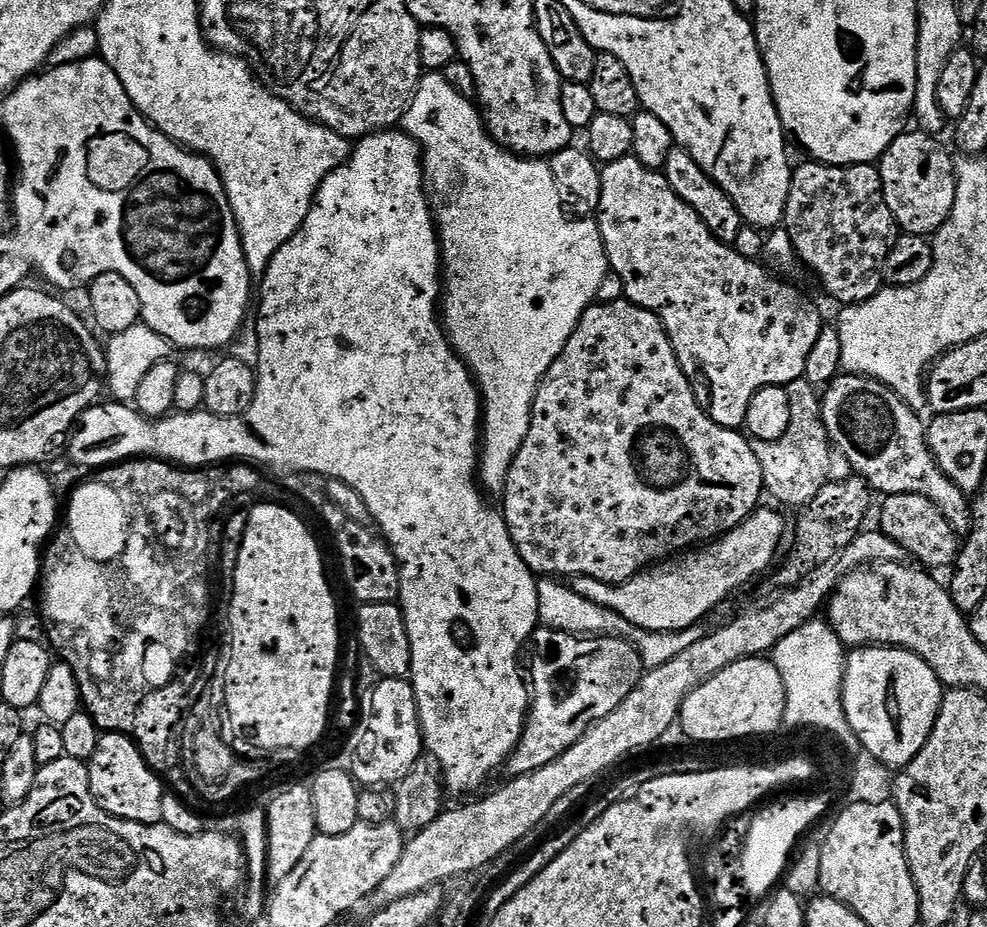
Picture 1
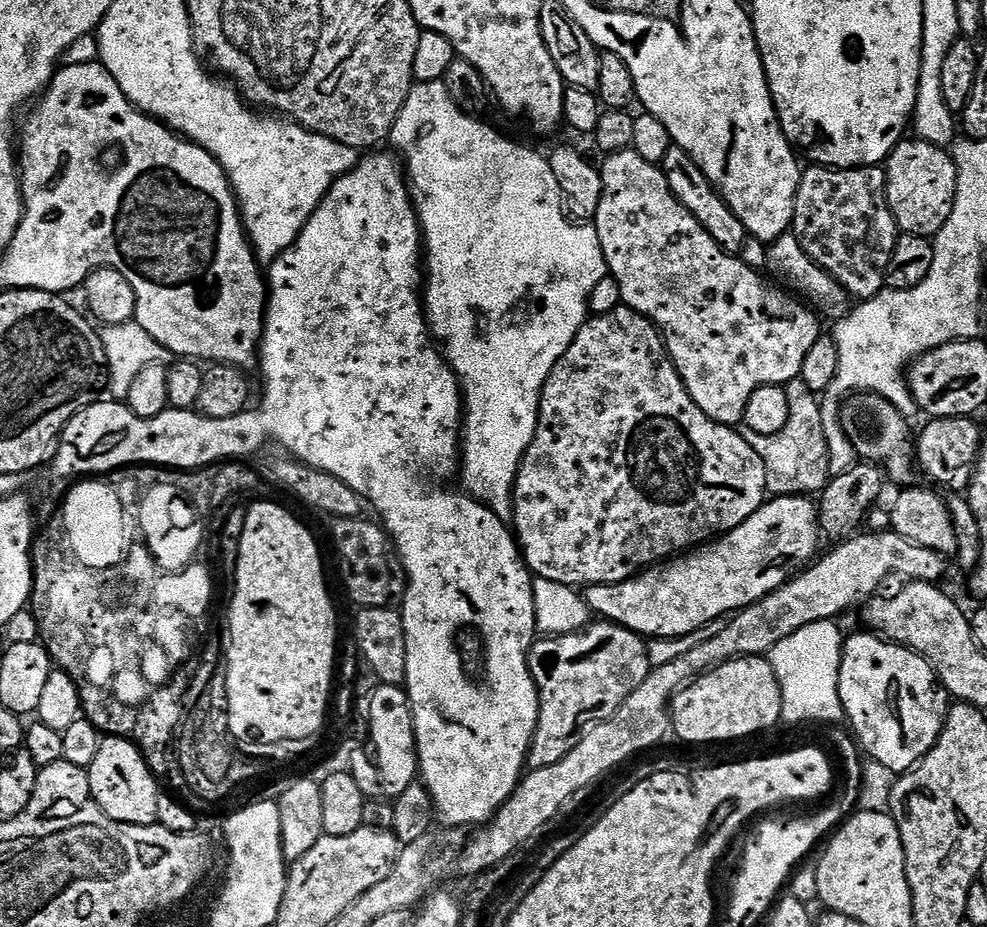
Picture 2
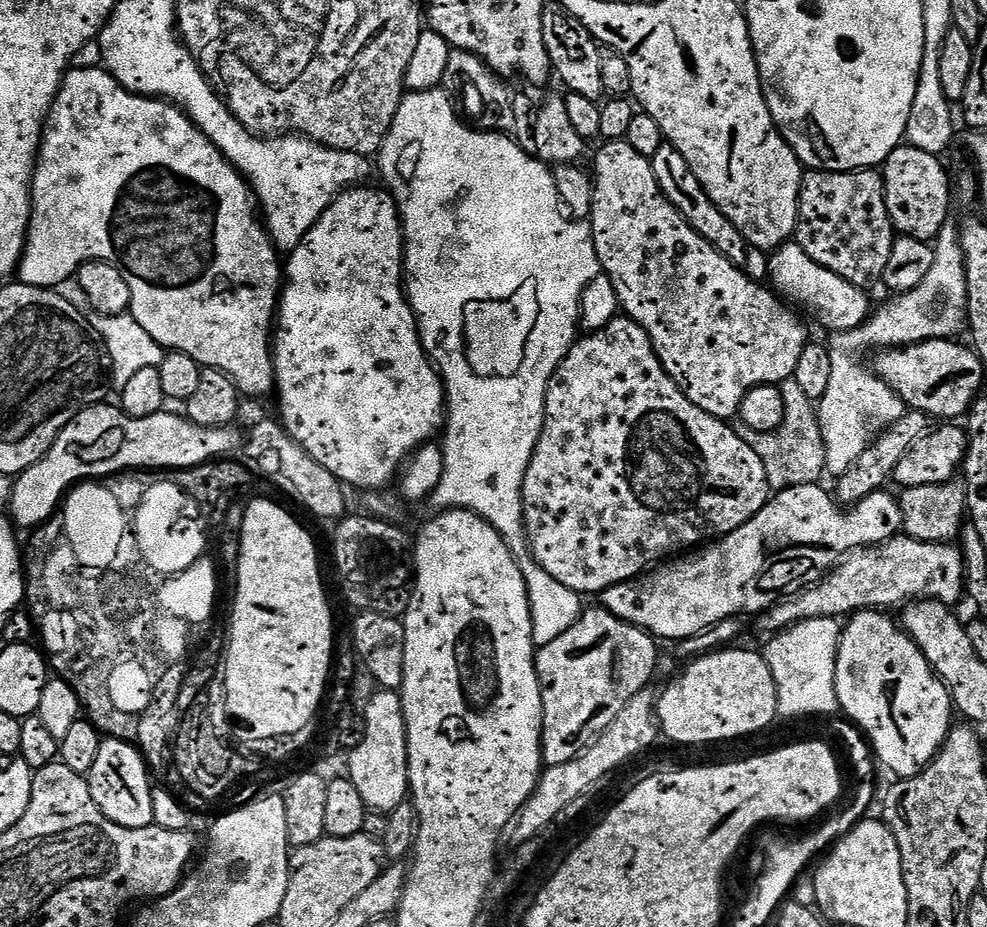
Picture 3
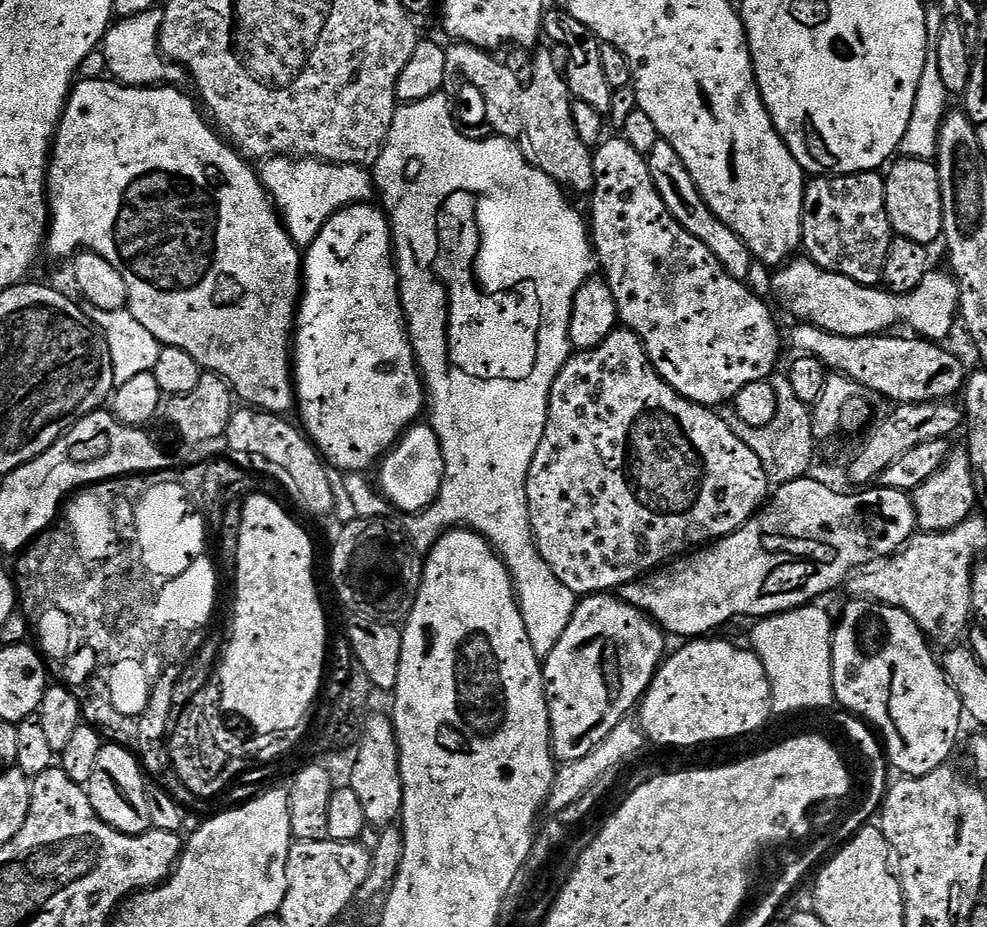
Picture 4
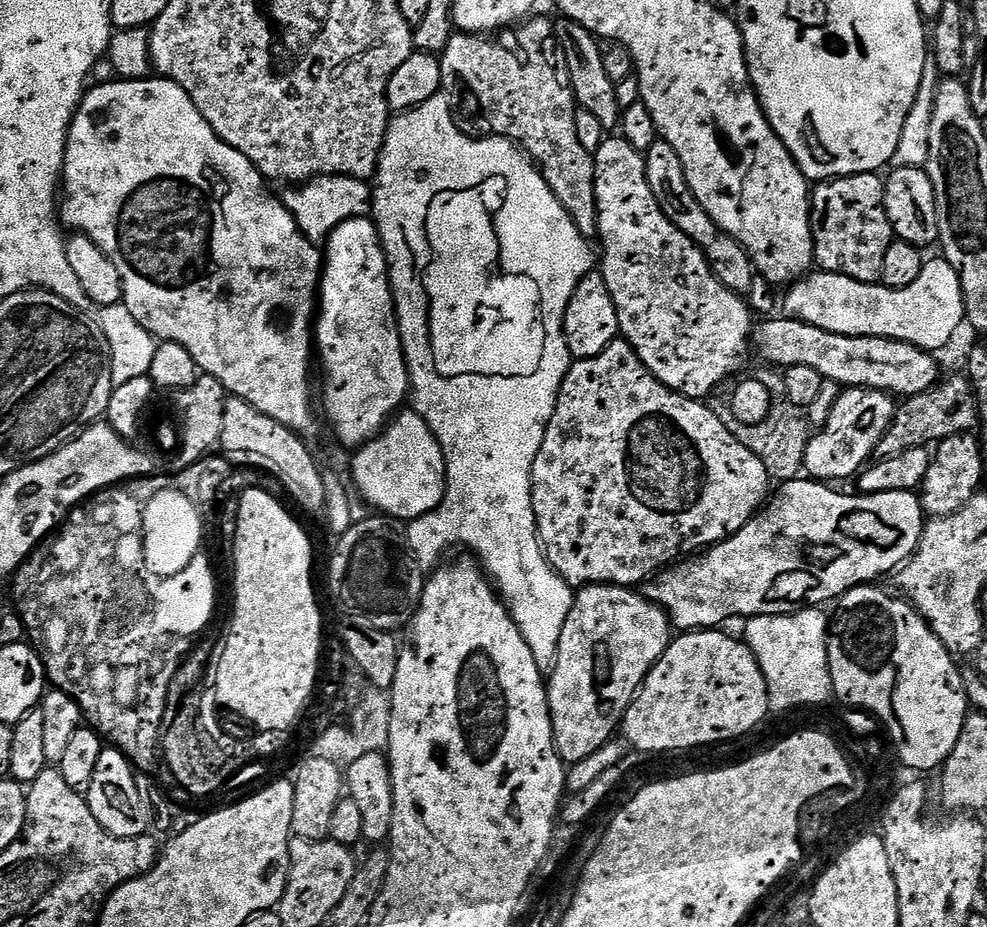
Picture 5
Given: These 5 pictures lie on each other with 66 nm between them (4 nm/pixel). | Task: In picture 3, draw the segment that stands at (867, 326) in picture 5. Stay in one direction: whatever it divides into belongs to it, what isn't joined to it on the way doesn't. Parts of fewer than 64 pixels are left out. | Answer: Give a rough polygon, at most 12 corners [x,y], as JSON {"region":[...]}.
{"region":[[800,244],[769,255],[771,287],[829,333],[868,319],[869,293]]}

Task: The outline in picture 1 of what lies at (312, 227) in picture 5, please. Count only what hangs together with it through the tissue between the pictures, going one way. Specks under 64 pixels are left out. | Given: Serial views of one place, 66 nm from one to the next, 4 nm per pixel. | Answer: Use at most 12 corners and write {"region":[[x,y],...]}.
{"region":[[208,60],[151,125],[216,167],[248,269],[298,234],[348,138]]}

